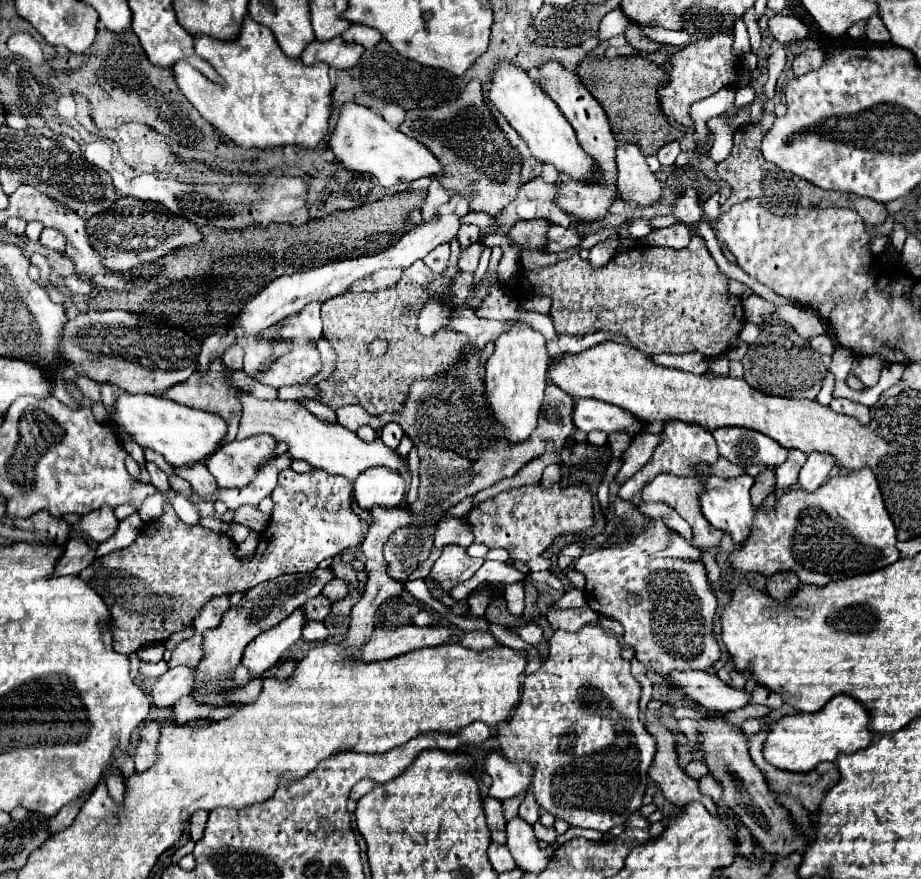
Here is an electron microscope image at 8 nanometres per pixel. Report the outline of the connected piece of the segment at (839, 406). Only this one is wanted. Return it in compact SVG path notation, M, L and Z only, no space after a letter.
M834 398L830 402L830 408L834 412L842 412L842 414L848 414L848 416L854 416L858 418L862 424L864 422L870 422L870 408L860 404L860 402L854 402L854 400L848 400L848 398Z

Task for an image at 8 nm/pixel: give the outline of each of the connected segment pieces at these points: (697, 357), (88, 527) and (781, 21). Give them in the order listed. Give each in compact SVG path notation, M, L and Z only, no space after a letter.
M697 352L675 355L675 354L650 354L650 362L656 366L666 366L666 368L682 368L692 374L704 374L708 368L708 360Z
M108 504L100 506L96 512L88 512L82 516L78 524L72 526L72 536L80 534L84 538L92 538L98 544L106 542L118 530L118 518L114 516L114 508Z
M778 14L778 16L770 18L770 32L778 42L790 44L794 40L806 38L808 36L808 26L802 20L798 20L796 16Z

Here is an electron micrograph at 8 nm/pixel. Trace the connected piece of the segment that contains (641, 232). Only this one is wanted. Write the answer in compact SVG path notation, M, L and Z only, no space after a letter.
M638 218L638 220L630 220L630 222L628 222L628 234L630 234L630 238L634 238L634 240L646 238L652 230L654 230L654 226L650 224L650 220Z

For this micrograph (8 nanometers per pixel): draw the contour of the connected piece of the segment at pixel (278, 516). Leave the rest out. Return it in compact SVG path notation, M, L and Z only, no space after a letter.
M318 468L312 470L312 472L308 472L308 474L296 474L294 470L282 470L282 472L278 474L278 484L276 484L276 488L274 488L274 492L272 492L272 496L270 496L270 498L274 500L272 518L270 518L266 530L260 534L260 544L258 544L254 556L248 558L248 560L241 560L236 556L237 545L229 537L218 532L212 532L212 530L208 530L208 528L204 528L204 526L188 526L188 524L184 524L184 522L176 516L172 504L166 504L166 506L164 506L164 514L162 514L158 520L148 522L148 524L144 526L144 530L142 530L142 534L134 540L134 544L130 544L128 548L114 550L114 552L110 552L110 554L102 556L102 558L96 560L90 568L84 570L84 580L86 580L86 584L88 584L90 588L94 588L94 590L102 596L102 600L106 602L106 606L108 606L108 610L110 610L110 616L112 616L112 632L114 632L114 650L120 652L120 654L132 654L132 652L136 652L138 648L142 648L144 644L164 642L170 634L174 634L174 632L178 632L178 630L184 630L186 626L192 626L192 624L194 624L194 618L200 614L202 606L204 606L206 602L210 602L212 598L216 598L216 596L232 596L234 592L248 592L248 590L254 588L256 584L266 582L266 580L272 580L272 578L278 578L278 576L282 576L282 574L312 572L312 570L318 568L318 564L320 564L322 560L332 558L332 556L336 556L336 554L342 554L346 548L358 548L358 546L362 544L362 540L364 540L364 534L362 534L360 518L358 518L358 516L352 512L352 508L350 508L350 492L352 492L352 482L344 480L342 476L326 474L324 470L318 470Z

